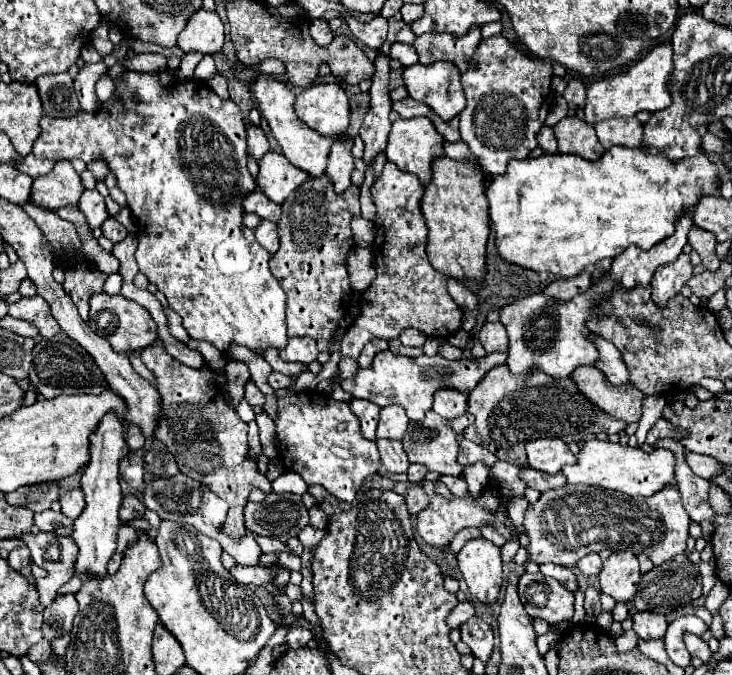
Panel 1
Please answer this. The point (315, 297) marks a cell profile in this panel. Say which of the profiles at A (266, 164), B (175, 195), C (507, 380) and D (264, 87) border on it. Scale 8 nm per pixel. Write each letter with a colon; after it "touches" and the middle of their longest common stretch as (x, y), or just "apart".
A: touches (294, 189)
B: touches (284, 294)
C: apart
D: touches (317, 176)

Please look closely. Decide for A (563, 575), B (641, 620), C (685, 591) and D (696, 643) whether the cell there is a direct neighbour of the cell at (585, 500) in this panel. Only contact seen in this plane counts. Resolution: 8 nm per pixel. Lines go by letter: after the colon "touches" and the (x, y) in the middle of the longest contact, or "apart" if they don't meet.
A: touches (556, 564)
B: apart
C: touches (670, 559)
D: apart

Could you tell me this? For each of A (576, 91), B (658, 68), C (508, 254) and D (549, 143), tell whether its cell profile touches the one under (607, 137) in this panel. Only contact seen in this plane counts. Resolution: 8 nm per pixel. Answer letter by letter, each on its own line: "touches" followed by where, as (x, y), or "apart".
A: apart
B: touches (614, 117)
C: touches (623, 146)
D: apart

